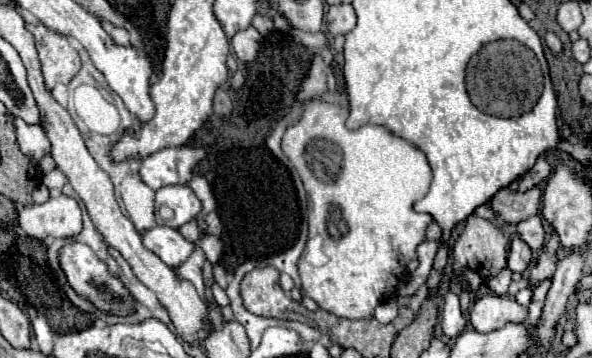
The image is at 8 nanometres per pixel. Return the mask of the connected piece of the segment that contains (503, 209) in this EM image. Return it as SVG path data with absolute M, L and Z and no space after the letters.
M506 187L506 189L500 189L490 199L490 205L498 219L510 225L518 225L520 221L540 211L540 199L542 199L542 191L538 187L532 187L530 191L524 191L524 193L510 191Z

